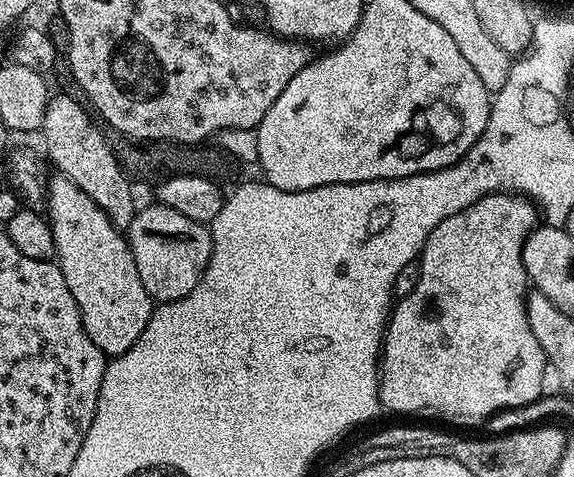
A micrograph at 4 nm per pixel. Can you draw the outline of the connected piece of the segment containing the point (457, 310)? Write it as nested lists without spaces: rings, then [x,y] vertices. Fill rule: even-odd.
[[[498,192],[483,196],[475,204],[463,208],[463,212],[455,212],[455,216],[447,216],[447,220],[443,220],[443,224],[439,224],[433,229],[419,255],[421,268],[419,280],[413,291],[392,307],[385,327],[385,340],[381,348],[379,363],[381,379],[379,396],[382,407],[386,411],[390,410],[393,414],[414,414],[417,417],[414,419],[417,420],[431,420],[427,418],[480,418],[480,420],[485,420],[490,415],[496,414],[497,411],[515,409],[517,406],[532,403],[538,382],[547,373],[547,359],[539,340],[535,340],[535,332],[531,330],[529,323],[527,295],[531,289],[531,283],[521,257],[527,236],[532,234],[538,225],[539,210],[530,199],[517,192]]]

